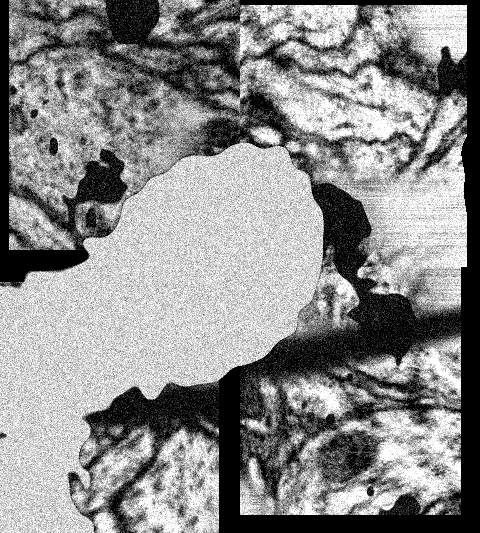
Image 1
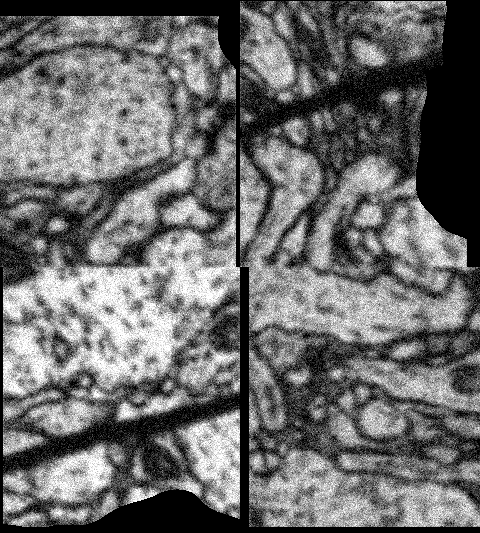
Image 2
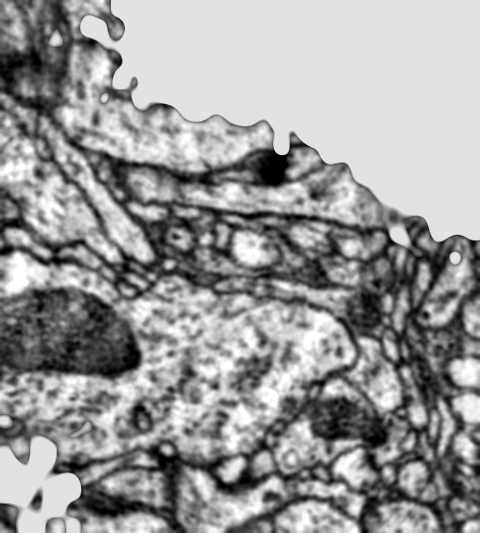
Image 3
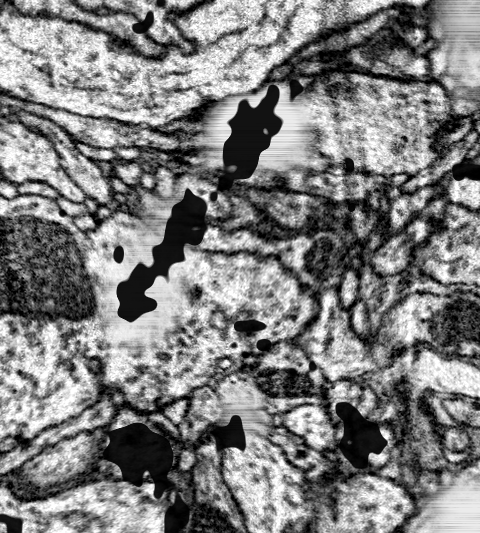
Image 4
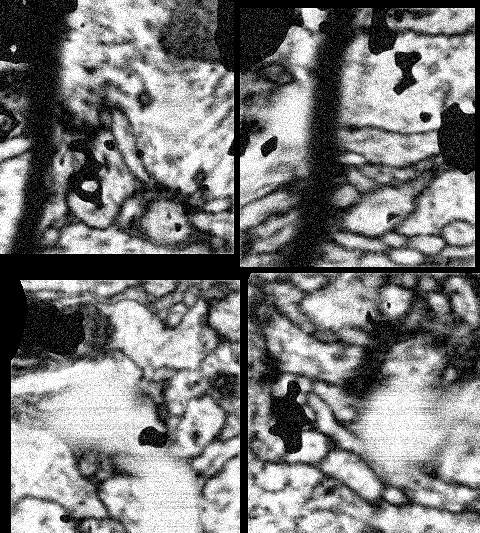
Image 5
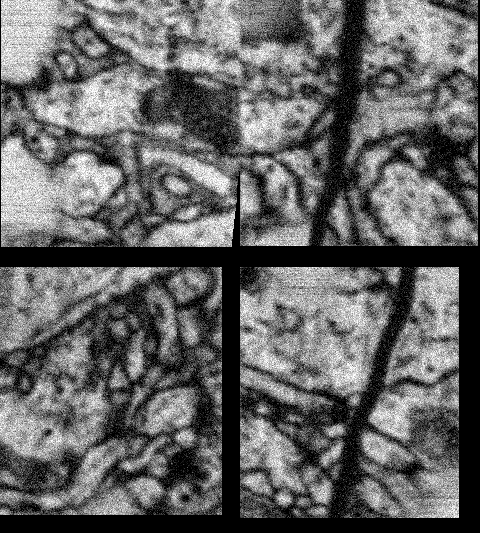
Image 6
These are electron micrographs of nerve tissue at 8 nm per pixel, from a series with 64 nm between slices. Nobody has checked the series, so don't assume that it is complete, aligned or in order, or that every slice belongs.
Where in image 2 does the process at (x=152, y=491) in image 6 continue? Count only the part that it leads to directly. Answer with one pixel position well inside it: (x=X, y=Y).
(x=186, y=211)

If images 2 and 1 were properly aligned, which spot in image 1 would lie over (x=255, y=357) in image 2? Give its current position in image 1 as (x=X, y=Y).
(x=412, y=157)

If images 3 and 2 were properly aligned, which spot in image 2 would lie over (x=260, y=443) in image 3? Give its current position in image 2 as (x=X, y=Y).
(x=166, y=366)

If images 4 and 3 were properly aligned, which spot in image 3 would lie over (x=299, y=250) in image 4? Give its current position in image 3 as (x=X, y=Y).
(x=342, y=302)

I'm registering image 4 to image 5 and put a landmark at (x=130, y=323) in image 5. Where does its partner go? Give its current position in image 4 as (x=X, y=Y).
(x=409, y=319)

